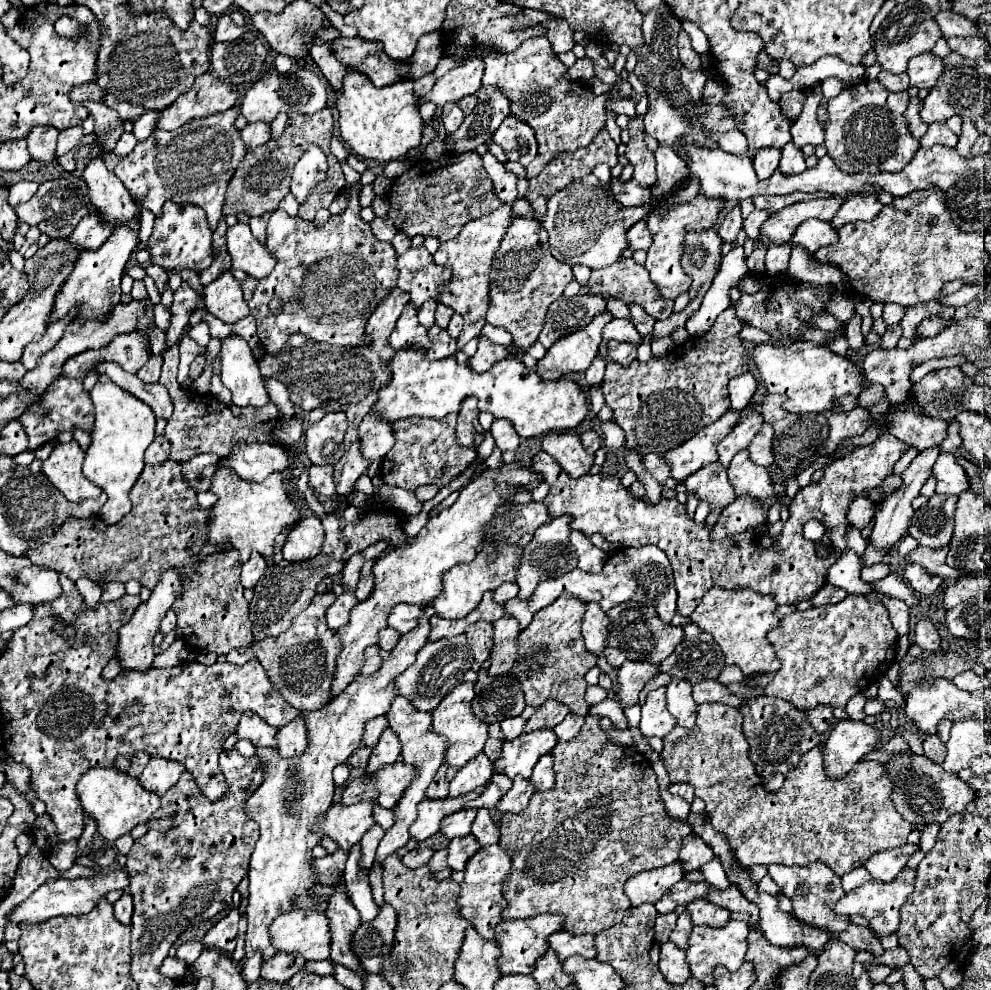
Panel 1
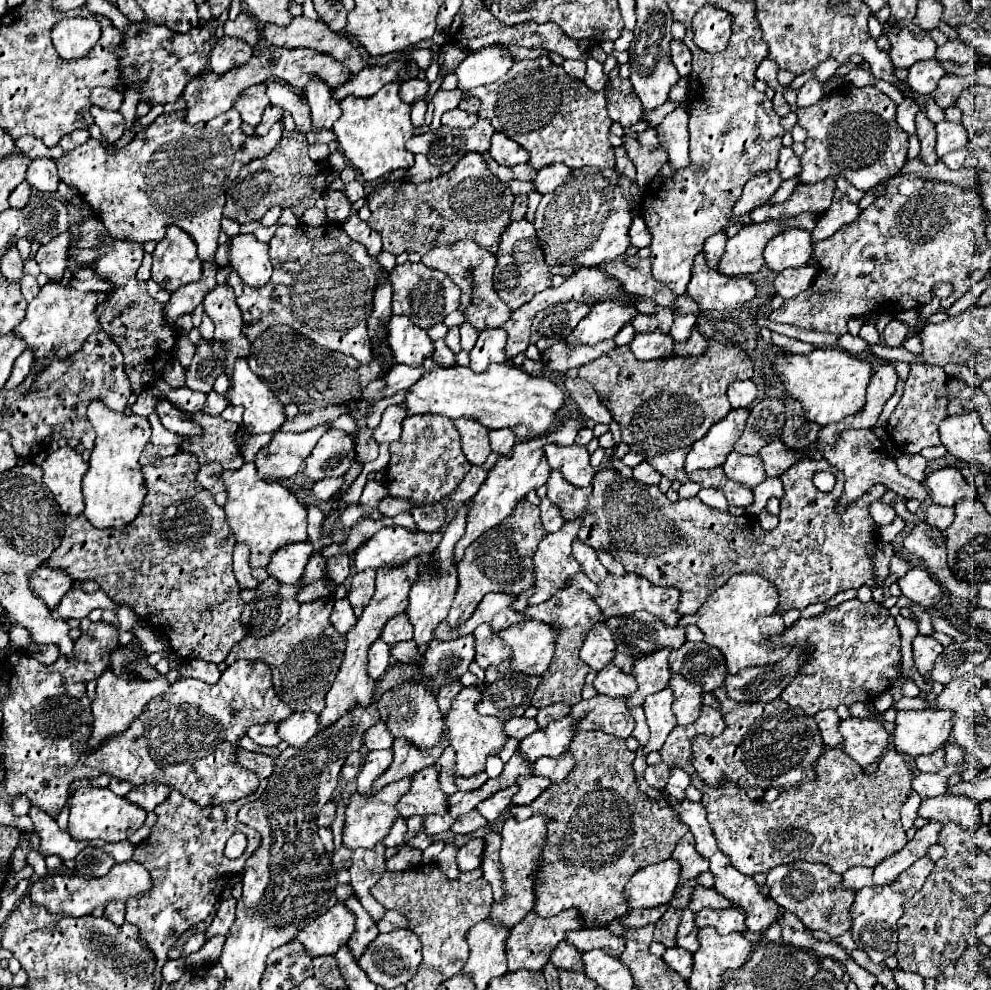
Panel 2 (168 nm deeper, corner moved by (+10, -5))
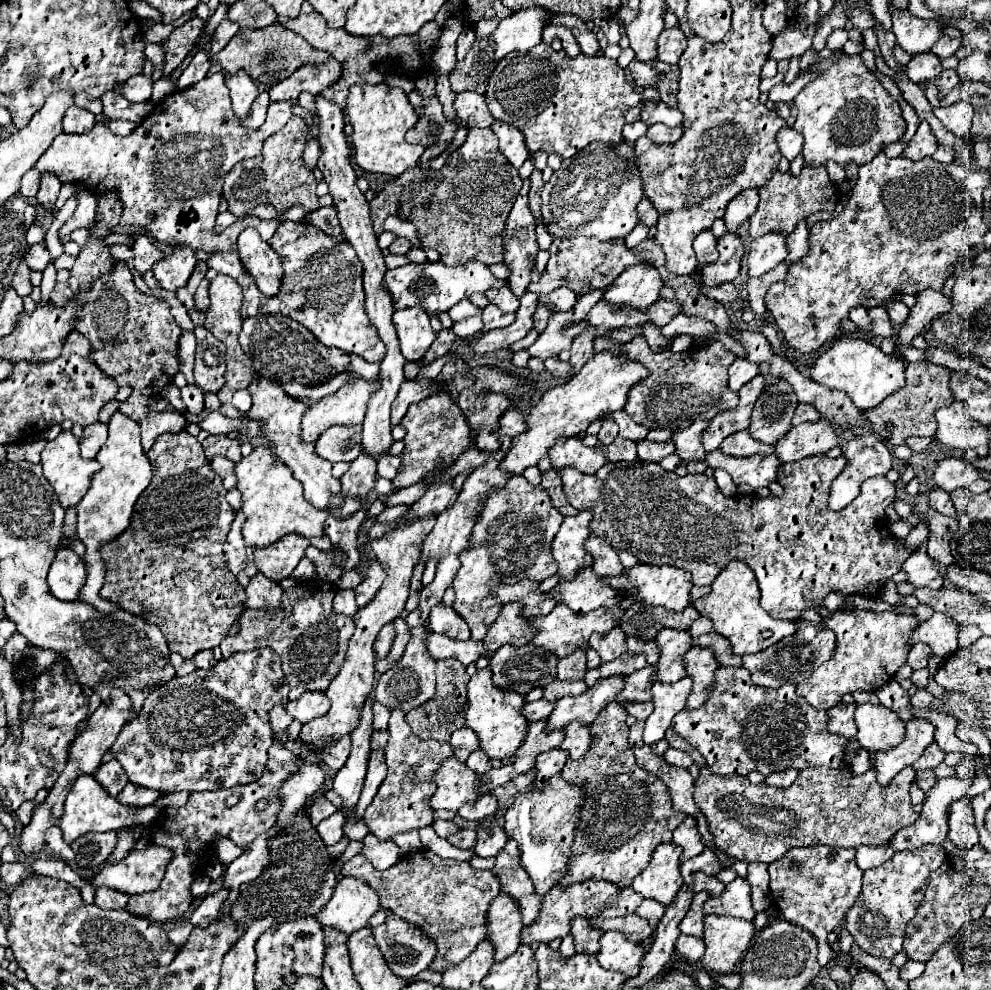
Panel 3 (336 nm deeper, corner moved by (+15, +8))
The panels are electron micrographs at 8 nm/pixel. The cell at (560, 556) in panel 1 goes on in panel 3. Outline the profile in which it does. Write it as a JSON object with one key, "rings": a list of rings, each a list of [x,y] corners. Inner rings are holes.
{"rings":[[[583,510],[575,516],[565,516],[557,536],[553,538],[551,544],[553,560],[557,562],[557,576],[563,582],[571,580],[577,568],[587,566],[587,552],[583,548],[583,542],[589,536],[587,530],[589,520],[591,520],[589,510]]]}

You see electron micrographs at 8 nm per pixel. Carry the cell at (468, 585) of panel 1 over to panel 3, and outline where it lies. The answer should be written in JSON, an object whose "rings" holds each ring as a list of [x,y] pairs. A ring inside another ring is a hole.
{"rings":[[[523,476],[509,478],[505,488],[499,488],[489,496],[481,516],[473,526],[469,548],[459,554],[461,568],[453,580],[453,610],[471,626],[473,640],[483,640],[485,626],[493,622],[501,610],[501,604],[495,604],[495,600],[489,596],[493,584],[513,584],[521,578],[541,582],[557,572],[549,544],[557,534],[561,520],[563,516],[551,506],[545,490],[541,486],[531,486]]]}

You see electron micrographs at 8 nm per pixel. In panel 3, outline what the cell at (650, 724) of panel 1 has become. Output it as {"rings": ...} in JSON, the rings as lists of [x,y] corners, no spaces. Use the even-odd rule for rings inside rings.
{"rings":[[[685,676],[675,684],[653,684],[653,712],[645,720],[643,742],[653,744],[665,736],[665,730],[671,726],[677,712],[685,706],[685,696],[689,694],[691,680]]]}

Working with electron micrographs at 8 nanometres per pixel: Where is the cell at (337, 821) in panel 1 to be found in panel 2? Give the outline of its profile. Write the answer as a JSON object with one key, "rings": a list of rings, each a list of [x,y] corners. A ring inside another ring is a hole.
{"rings":[[[404,777],[400,781],[394,781],[386,787],[382,787],[376,795],[372,797],[362,797],[360,793],[354,793],[350,797],[350,803],[346,807],[346,827],[344,827],[344,845],[348,849],[358,849],[358,847],[374,847],[378,841],[382,841],[390,827],[394,825],[394,821],[398,819],[398,811],[396,811],[396,801],[398,797],[402,797],[402,793],[406,793],[406,789],[410,789],[410,777]]]}

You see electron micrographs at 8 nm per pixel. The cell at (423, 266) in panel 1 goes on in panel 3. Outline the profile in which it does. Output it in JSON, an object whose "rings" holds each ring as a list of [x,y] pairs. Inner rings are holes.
{"rings":[[[477,260],[463,264],[463,266],[445,266],[443,262],[423,262],[423,264],[409,262],[405,266],[387,270],[387,274],[385,274],[385,288],[389,288],[389,292],[393,296],[395,310],[419,306],[429,316],[447,312],[459,300],[469,298],[475,292],[485,292],[491,286],[507,286],[507,284],[505,284],[505,280],[497,280],[489,272],[489,266],[485,266]]]}

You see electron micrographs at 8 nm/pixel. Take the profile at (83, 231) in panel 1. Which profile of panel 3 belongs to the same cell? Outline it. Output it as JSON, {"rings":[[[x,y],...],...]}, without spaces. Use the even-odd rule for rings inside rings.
{"rings":[[[45,242],[33,244],[31,250],[25,254],[25,262],[27,262],[27,266],[31,270],[45,270],[45,266],[49,264],[49,260],[51,260],[51,254],[49,254]]]}

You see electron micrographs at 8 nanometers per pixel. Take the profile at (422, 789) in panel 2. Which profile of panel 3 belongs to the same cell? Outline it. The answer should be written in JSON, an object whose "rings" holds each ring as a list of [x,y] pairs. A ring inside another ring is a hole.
{"rings":[[[453,756],[443,760],[433,772],[433,784],[437,790],[431,796],[429,806],[433,810],[459,810],[463,804],[477,800],[477,794],[473,794],[473,784],[477,784],[477,780],[479,776],[469,772],[463,762],[453,760]]]}

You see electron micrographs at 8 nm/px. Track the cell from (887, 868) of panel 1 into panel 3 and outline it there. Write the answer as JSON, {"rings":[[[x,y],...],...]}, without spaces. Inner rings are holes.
{"rings":[[[959,776],[941,778],[927,792],[919,818],[909,826],[899,830],[889,846],[893,852],[913,850],[925,844],[941,844],[947,838],[947,812],[949,804],[961,796],[965,796],[971,788],[971,782],[961,780]]]}

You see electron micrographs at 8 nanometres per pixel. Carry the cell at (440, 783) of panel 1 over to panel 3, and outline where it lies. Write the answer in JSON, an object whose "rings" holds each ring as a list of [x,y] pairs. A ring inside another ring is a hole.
{"rings":[[[459,728],[451,734],[449,740],[451,748],[453,748],[453,756],[461,762],[467,760],[467,756],[477,750],[477,736],[473,736],[473,732],[469,732],[469,728]]]}

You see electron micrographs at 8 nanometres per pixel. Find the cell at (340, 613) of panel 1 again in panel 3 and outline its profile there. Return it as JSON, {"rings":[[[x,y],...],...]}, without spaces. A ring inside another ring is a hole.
{"rings":[[[337,590],[335,594],[335,602],[333,602],[333,610],[337,614],[345,614],[345,616],[353,616],[359,608],[355,604],[355,596],[351,590]]]}

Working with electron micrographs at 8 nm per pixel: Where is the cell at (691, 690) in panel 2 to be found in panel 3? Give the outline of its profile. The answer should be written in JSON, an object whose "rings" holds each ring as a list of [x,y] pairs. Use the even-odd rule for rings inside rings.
{"rings":[[[691,648],[685,654],[685,670],[687,670],[687,676],[693,680],[693,688],[687,696],[685,708],[689,710],[699,708],[707,700],[713,684],[713,674],[717,668],[719,664],[713,652],[709,652],[707,648]]]}

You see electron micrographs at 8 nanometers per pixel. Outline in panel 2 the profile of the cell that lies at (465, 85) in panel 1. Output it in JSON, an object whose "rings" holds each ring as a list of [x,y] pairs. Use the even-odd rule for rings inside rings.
{"rings":[[[492,43],[476,53],[470,53],[464,63],[456,69],[458,75],[458,89],[470,91],[478,85],[494,83],[500,79],[514,63],[514,57],[504,51],[502,43]]]}

